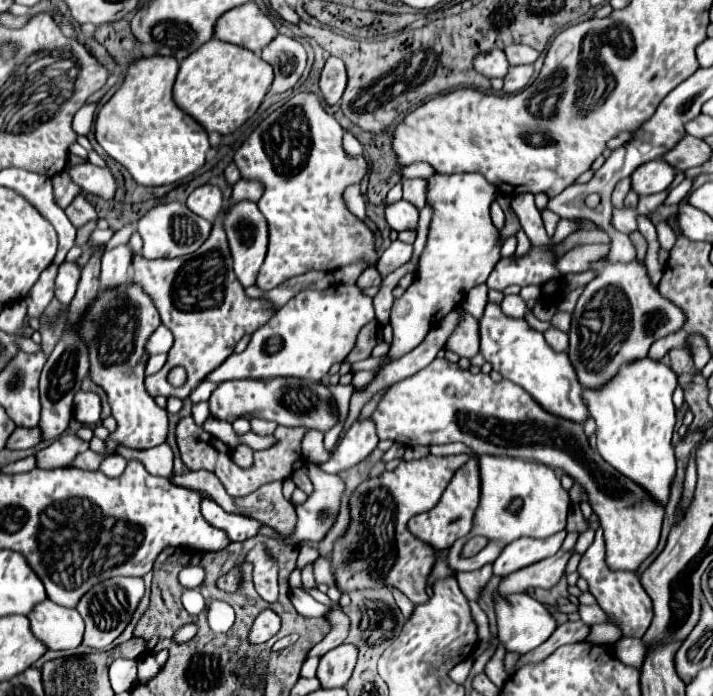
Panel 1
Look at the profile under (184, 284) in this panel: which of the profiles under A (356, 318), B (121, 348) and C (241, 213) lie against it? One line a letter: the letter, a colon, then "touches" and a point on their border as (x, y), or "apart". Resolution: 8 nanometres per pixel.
A: touches (218, 365)
B: touches (150, 298)
C: touches (230, 253)

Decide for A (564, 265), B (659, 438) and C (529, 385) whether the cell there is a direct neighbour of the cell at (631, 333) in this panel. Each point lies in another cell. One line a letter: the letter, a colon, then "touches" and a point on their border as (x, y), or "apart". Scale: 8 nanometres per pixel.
A: touches (597, 262)
B: touches (616, 375)
C: touches (574, 370)

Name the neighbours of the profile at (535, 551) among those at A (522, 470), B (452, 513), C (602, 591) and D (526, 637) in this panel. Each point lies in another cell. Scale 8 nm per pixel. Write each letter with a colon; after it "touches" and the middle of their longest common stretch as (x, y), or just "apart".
A: touches (529, 537)
B: apart
C: apart
D: apart

